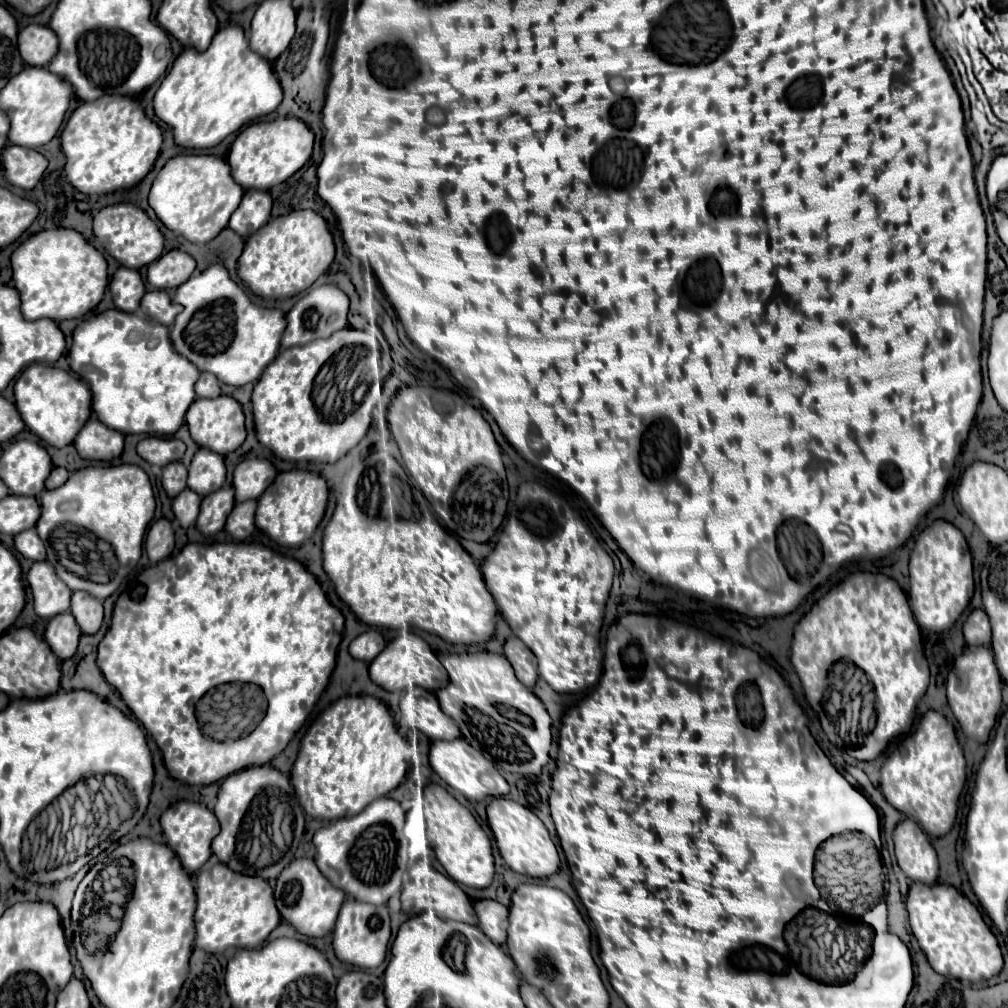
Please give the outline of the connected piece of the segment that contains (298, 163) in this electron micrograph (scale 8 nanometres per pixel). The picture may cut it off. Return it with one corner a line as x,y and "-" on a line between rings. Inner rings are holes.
288,116
276,120
260,120
248,124
238,132
232,142
228,162
232,166
232,176
242,188
270,190
272,186
288,180
296,170
300,170
312,156
314,132
306,126
306,122

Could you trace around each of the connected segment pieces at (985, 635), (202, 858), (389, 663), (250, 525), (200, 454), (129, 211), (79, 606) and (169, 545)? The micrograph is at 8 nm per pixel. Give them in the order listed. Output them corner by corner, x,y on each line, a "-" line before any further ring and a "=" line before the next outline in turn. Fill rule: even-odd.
972,608
962,626
968,646
988,646
990,644
990,622
982,608
=
176,802
174,806
170,806
162,816
160,816
160,824
166,836
168,846
176,852
176,856
180,858
184,870
188,874
196,874
204,862
210,858
212,850
210,850
210,842
212,838
220,832
220,824
214,816
212,810
208,810
204,804
198,802
=
416,634
392,640
380,652
380,656
376,656
376,660
370,662
370,678
386,690
402,690
406,686
416,684
416,686
422,686
422,688
434,692
448,684
448,674
446,674
444,666
440,664
436,654
430,650
430,646
=
256,500
236,502
236,508
232,508
232,516
228,516
226,532
234,540
244,542
254,532
254,516
256,516
=
200,448
188,468
188,488
200,496
218,490
226,480
224,458
208,448
=
130,202
104,206
94,216
94,236
100,242
100,246
104,246
104,250
126,268
140,268
144,264
150,264
164,250
164,236
156,226
156,222
142,208
=
72,592
70,612
84,634
96,634
100,630
104,618
102,602
94,596
88,596
88,592
=
160,518
148,528
146,538
144,538
144,550
150,562
160,562
170,556
172,548
174,548
172,524
166,518

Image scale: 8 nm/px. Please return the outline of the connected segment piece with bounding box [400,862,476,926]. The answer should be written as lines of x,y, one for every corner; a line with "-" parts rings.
418,862
418,864
412,866
410,880
402,882
400,900
402,900
402,910
406,914
416,916
416,914
432,908
432,910
436,910
444,918
452,918
452,920
460,920
460,922
468,922
468,924
476,926
476,914
474,914
474,908
472,908
472,900
464,894
464,890
454,880
450,880
446,874
438,872
428,862
424,862
424,864

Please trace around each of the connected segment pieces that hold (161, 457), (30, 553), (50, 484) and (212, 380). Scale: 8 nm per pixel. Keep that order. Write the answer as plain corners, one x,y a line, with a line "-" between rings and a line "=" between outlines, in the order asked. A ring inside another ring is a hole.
148,436
138,442
138,454
148,460
150,464
166,466
168,462
182,460
186,446
178,438
158,438
158,436
=
28,528
28,532
20,532
20,536
14,536
14,544
16,544
16,550
28,560
44,560
46,558
44,544
34,528
=
60,466
52,468
52,472
50,472
48,480
46,480
46,488
58,488
58,486
62,486
62,484
66,482
68,474
70,474
70,472
68,472
66,468
60,468
=
202,372
200,378
198,378
198,382
196,382
196,386
194,386
194,392
196,392
198,398
220,396
220,382
210,372

